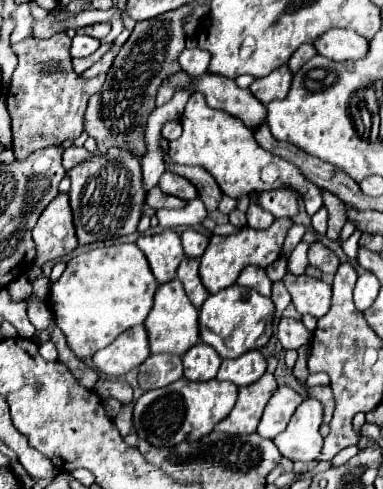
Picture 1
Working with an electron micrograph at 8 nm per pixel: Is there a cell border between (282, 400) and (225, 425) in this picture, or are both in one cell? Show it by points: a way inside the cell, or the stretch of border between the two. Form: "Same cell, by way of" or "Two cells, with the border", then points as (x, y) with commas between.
Two cells, with the border (257, 433), (257, 427), (262, 419), (266, 404), (268, 404), (270, 398), (272, 398), (274, 392), (279, 387)

